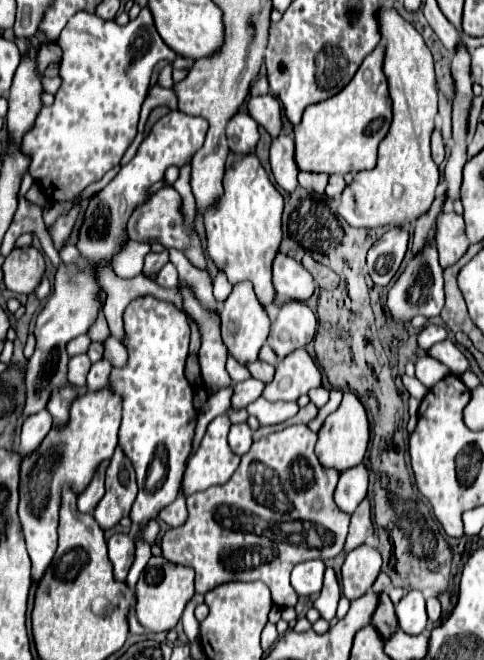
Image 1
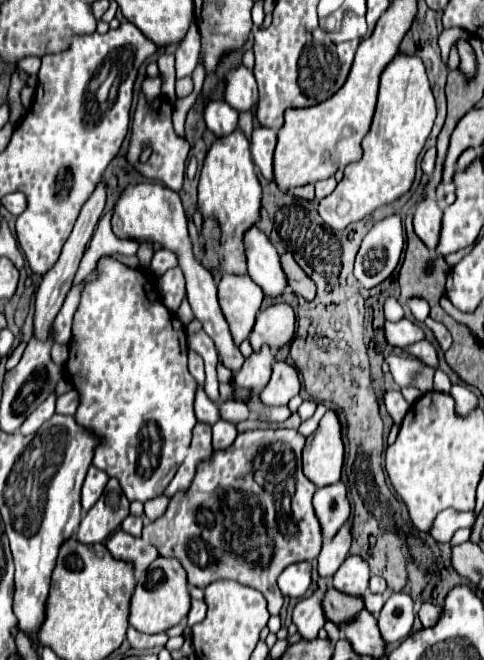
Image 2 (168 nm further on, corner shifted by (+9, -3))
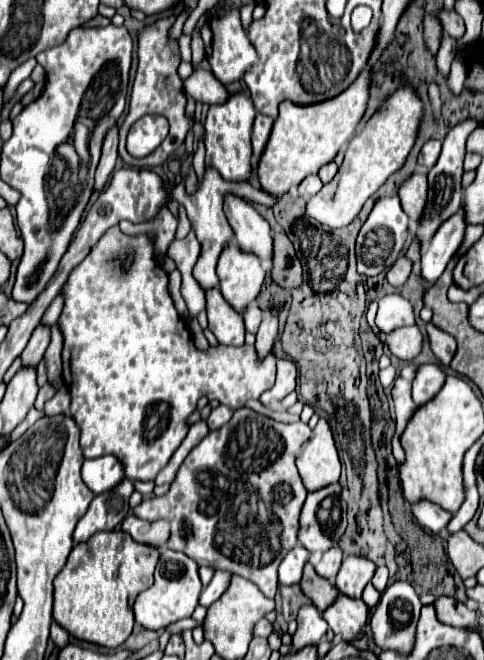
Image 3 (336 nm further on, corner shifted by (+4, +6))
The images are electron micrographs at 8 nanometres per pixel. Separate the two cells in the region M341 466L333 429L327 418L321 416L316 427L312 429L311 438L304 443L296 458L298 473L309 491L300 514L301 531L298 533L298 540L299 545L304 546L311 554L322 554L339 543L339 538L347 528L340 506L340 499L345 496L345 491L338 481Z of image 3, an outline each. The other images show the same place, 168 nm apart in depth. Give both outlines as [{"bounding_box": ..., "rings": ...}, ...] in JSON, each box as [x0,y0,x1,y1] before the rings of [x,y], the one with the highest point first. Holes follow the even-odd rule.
[{"bounding_box":[296,417,341,492],"rings":[[[326,417],[319,418],[311,438],[304,443],[296,458],[302,483],[309,492],[339,482],[341,461],[334,440],[333,429]]]},{"bounding_box":[298,482,347,554],"rings":[[[339,482],[307,494],[300,514],[298,540],[299,545],[311,554],[322,554],[339,543],[347,528],[340,506],[340,499],[344,496],[345,491]]]}]

